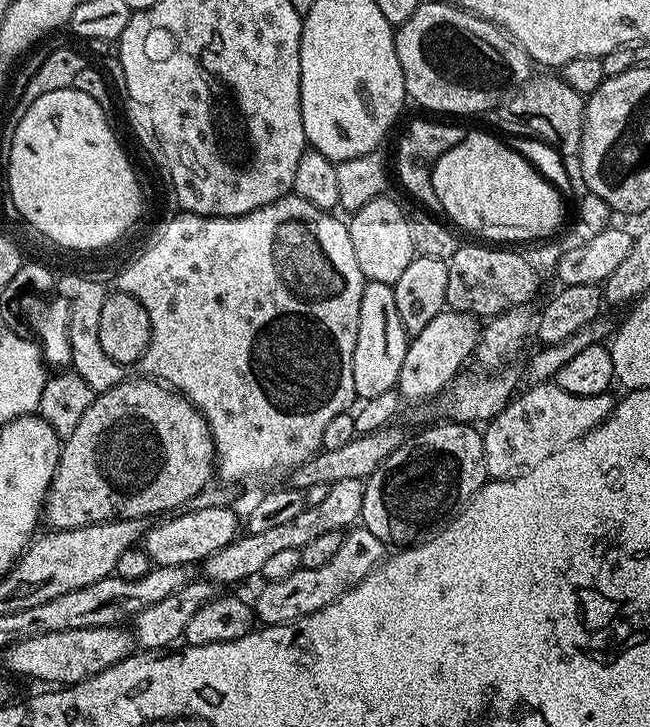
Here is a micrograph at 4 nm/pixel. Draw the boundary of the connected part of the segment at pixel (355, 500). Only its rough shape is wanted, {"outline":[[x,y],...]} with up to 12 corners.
{"outline":[[365,481],[330,484],[318,506],[262,534],[241,535],[207,556],[217,586],[259,577],[281,550],[351,529]]}

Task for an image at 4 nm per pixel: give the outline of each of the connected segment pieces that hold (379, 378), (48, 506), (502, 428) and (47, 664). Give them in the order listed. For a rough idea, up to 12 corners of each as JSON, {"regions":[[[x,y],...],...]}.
{"regions":[[[367,281],[354,342],[361,401],[399,385],[409,339],[392,285]],[[125,378],[63,441],[49,529],[159,517],[213,483],[206,418]],[[554,382],[509,400],[483,429],[486,470],[507,480],[597,428],[611,391]],[[127,627],[58,630],[3,649],[16,676],[67,686],[134,651]]]}

